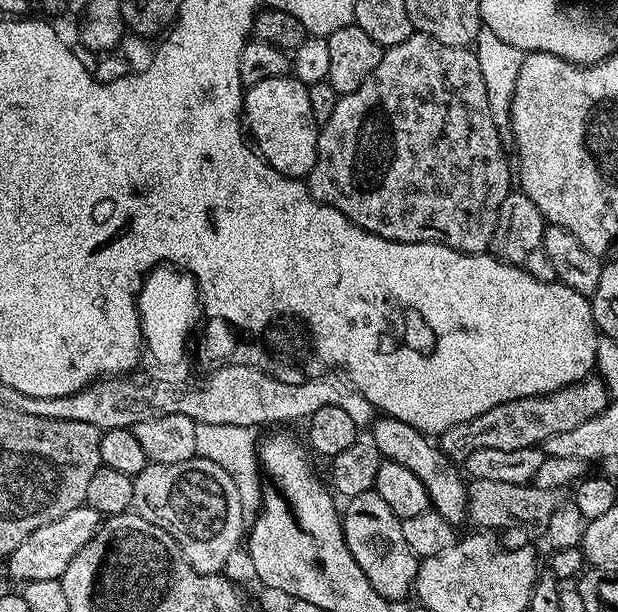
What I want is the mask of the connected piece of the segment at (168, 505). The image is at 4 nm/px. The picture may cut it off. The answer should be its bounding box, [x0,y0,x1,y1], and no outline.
[133,456,247,573]

